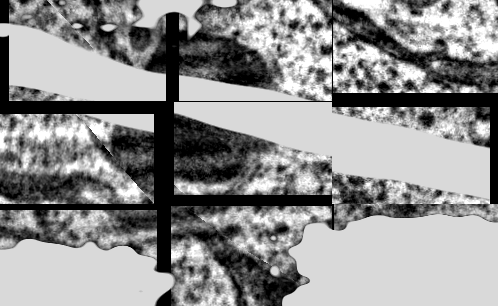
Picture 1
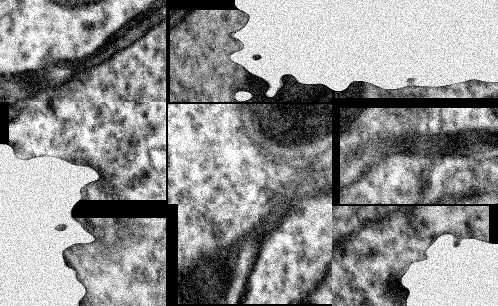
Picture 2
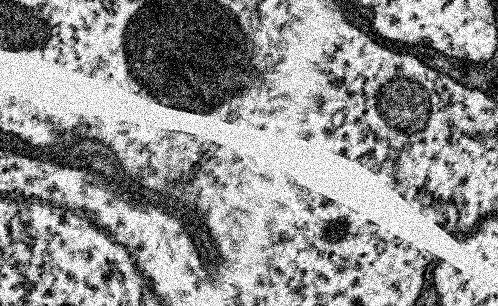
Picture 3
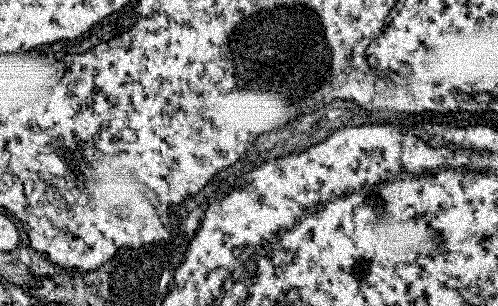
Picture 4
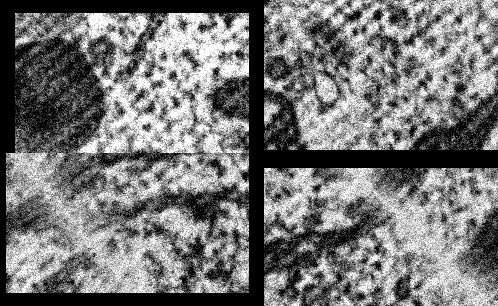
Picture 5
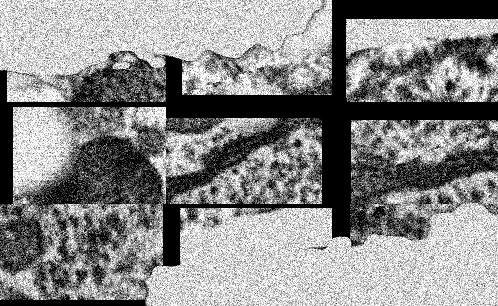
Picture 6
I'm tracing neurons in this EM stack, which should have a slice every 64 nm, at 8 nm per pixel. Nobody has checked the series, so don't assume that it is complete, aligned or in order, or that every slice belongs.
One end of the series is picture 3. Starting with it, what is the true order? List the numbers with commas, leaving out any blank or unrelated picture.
3, 6, 5, 1, 2, 4

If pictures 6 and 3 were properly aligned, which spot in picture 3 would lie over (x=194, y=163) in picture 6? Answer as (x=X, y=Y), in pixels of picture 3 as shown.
(x=391, y=28)

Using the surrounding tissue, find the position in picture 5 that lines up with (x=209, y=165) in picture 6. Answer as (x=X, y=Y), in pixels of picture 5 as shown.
(x=360, y=221)

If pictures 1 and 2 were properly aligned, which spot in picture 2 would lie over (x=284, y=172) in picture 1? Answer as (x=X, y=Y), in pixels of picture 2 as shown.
(x=215, y=135)

